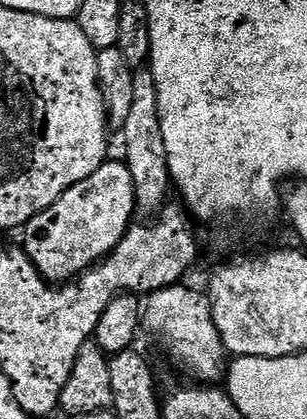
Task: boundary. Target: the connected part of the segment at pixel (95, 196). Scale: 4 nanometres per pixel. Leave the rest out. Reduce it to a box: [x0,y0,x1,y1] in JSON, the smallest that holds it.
[23,160,136,282]

